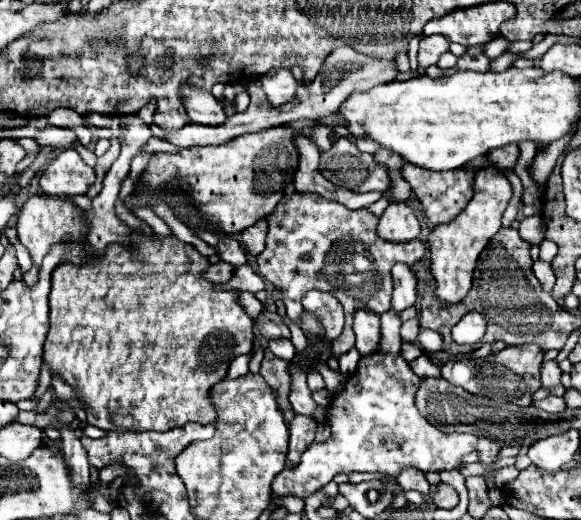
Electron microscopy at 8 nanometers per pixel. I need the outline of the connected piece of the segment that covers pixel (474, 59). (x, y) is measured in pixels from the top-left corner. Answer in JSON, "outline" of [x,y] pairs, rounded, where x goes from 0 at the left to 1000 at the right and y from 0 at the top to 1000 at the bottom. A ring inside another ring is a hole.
{"outline":[[[809,90],[802,98],[802,106],[795,106],[785,121],[788,133],[809,133],[809,137],[840,137],[840,121],[843,113],[833,106],[833,90]]]}

